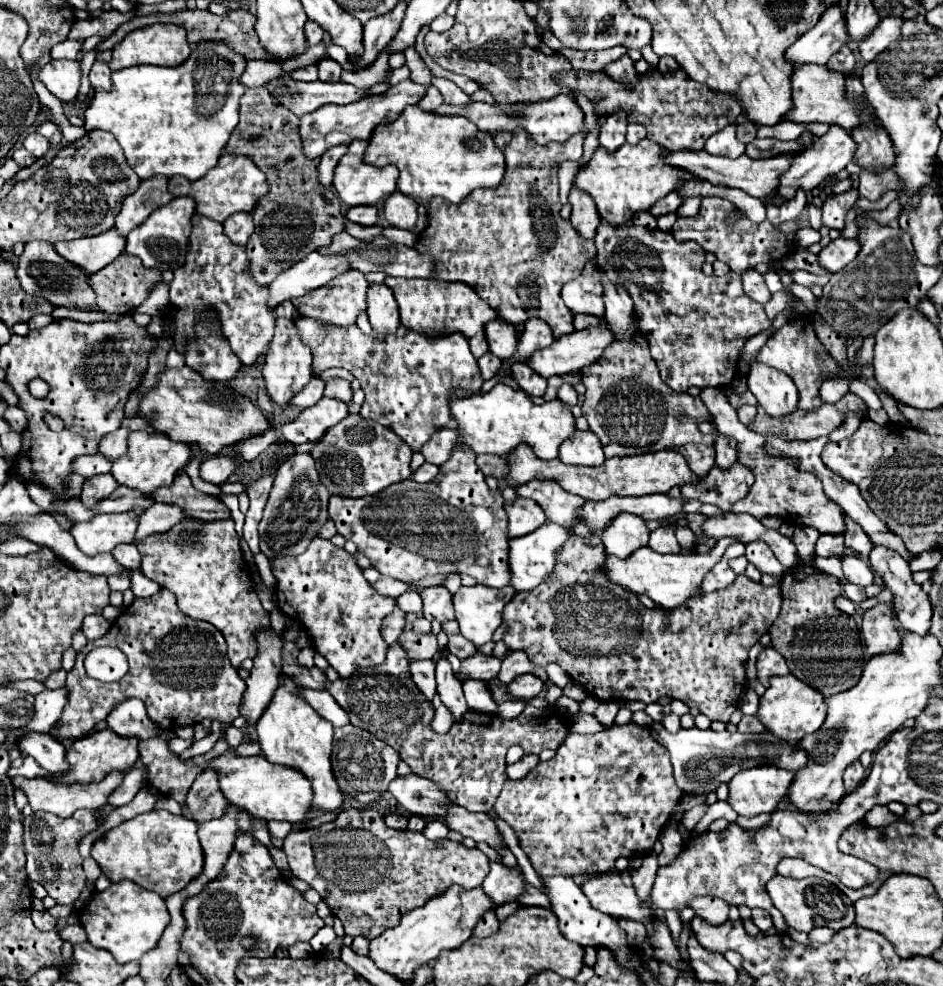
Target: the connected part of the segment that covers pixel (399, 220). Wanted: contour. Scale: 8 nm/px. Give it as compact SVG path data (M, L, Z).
M393 191L383 203L383 213L389 225L399 229L413 229L417 221L417 203L413 197L405 197L401 191Z

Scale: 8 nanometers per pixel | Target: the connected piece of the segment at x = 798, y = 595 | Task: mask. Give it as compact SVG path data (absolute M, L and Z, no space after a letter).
M799 563L785 571L781 593L781 615L769 629L769 635L771 645L785 657L791 673L821 691L825 697L855 687L865 667L863 643L855 619L833 605L835 597L841 595L839 579L811 565Z

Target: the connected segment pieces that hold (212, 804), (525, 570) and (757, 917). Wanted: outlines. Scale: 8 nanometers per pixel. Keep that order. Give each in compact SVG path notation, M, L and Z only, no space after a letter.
M213 771L201 773L185 797L185 807L191 811L193 821L205 823L225 815L229 803L219 789L219 777Z
M545 523L541 529L525 535L509 539L509 571L511 571L511 587L515 591L529 591L535 589L539 583L543 583L549 573L555 567L555 553L563 547L563 543L571 537L571 531L567 527L561 527L557 523Z
M753 909L751 919L753 919L753 923L755 923L761 931L767 931L767 929L771 929L771 927L773 927L771 915L769 915L769 913L765 913L765 911L761 911L761 909Z

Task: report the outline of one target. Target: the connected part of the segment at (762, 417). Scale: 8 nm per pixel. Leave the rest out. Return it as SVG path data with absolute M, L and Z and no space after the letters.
M853 393L843 395L835 405L825 403L813 411L799 409L781 419L769 417L761 407L757 407L757 417L749 425L749 429L753 429L755 433L761 433L761 435L785 437L785 441L793 441L793 439L811 441L811 439L829 435L833 429L837 429L843 423L845 413L849 409L863 409L863 407L865 407L865 403Z

